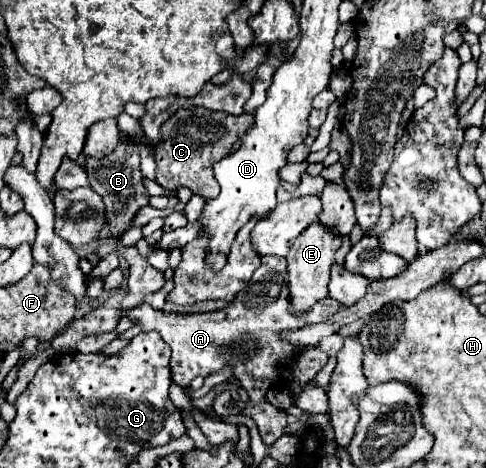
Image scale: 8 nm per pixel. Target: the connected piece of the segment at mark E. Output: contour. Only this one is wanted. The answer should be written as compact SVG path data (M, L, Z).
M313 223L311 227L307 227L291 243L291 251L287 255L287 273L289 273L287 285L291 291L291 311L295 311L295 315L309 311L313 307L313 303L327 297L329 271L331 271L331 265L335 263L333 255L339 247L341 247L341 235L329 231L321 223Z

